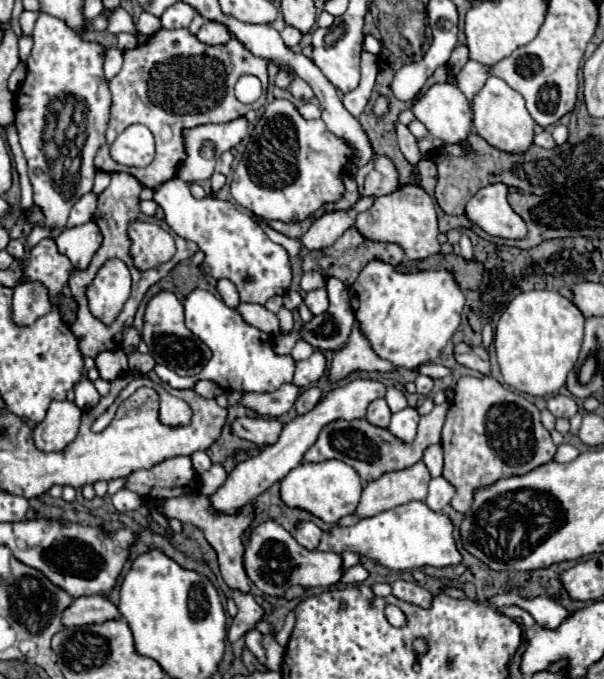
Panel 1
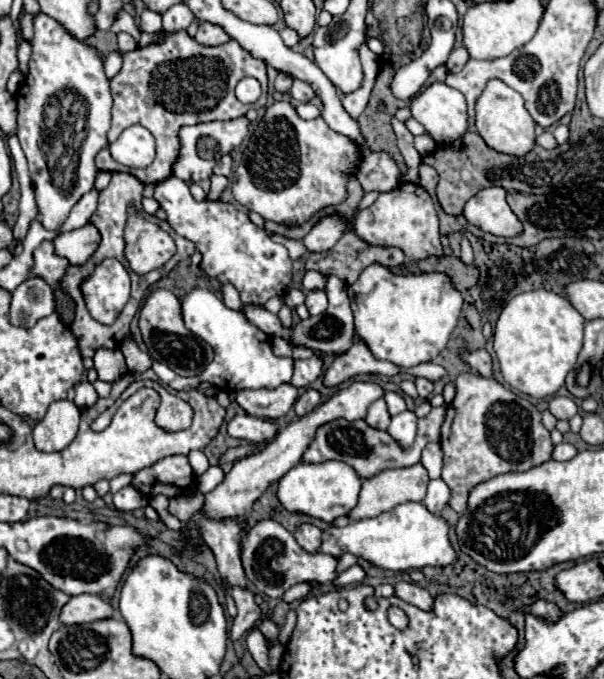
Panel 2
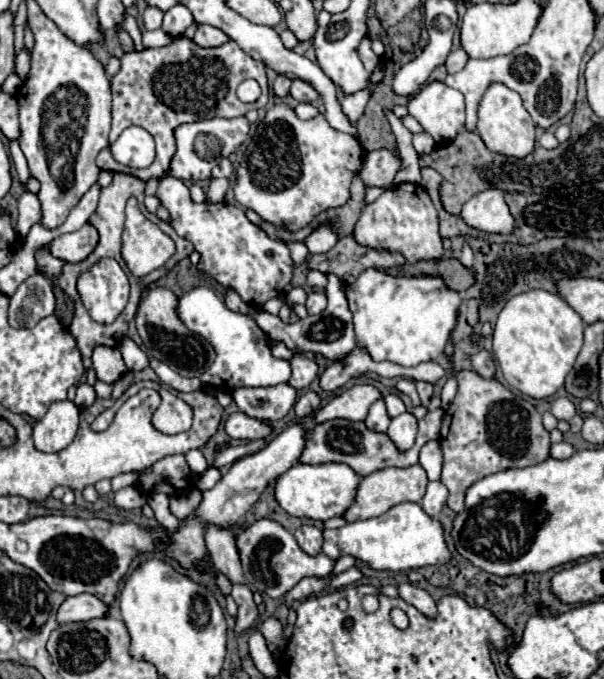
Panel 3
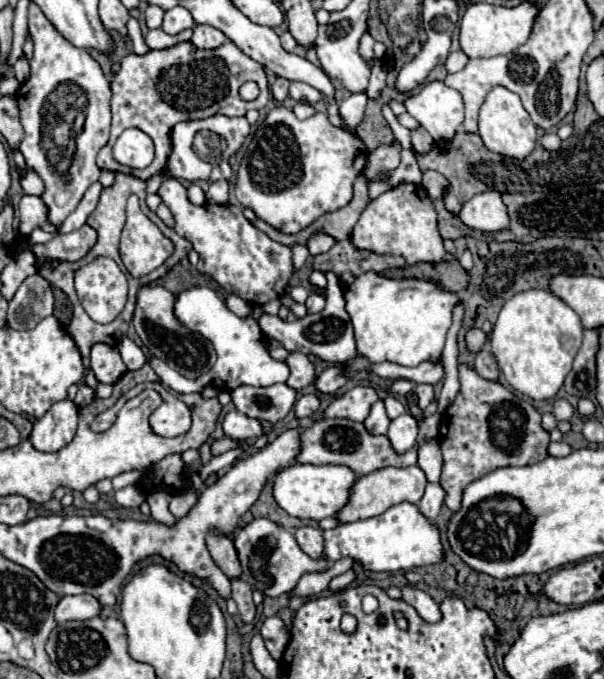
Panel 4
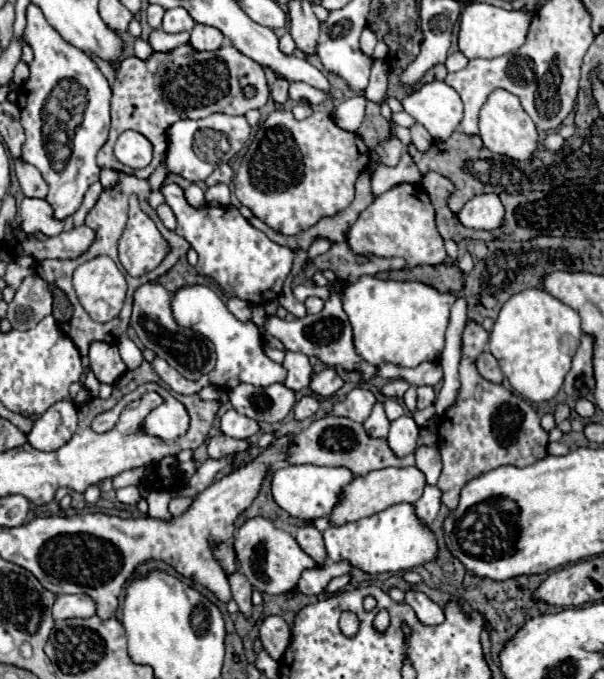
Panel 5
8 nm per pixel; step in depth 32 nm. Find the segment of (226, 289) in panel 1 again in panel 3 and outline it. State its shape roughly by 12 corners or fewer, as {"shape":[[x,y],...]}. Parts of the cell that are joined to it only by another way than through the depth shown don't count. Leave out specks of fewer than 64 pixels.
{"shape":[[226,288],[224,302],[234,312],[248,310],[248,304],[240,300],[238,292]]}

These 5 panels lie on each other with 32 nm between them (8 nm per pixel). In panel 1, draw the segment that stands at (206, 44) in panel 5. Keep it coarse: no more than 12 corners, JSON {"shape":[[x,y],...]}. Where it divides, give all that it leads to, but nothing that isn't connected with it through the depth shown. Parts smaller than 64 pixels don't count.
{"shape":[[206,20],[198,30],[200,42],[226,44],[230,30],[220,22]]}

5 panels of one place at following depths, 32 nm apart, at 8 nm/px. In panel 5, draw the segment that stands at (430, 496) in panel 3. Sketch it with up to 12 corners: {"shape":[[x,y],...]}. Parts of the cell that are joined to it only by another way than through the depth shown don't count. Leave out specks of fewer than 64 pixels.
{"shape":[[426,486],[414,504],[416,514],[426,524],[438,516],[442,490]]}

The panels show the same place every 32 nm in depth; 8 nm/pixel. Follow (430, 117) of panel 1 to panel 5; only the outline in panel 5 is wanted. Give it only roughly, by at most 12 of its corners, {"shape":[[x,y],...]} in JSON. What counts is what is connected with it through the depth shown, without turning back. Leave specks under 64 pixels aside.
{"shape":[[422,84],[402,106],[436,142],[462,122],[460,94]]}

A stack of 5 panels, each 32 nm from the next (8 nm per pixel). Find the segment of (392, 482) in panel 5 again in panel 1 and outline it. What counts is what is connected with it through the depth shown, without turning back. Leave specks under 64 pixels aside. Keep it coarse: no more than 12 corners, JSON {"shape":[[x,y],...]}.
{"shape":[[422,460],[364,486],[366,518],[426,500],[432,476]]}

